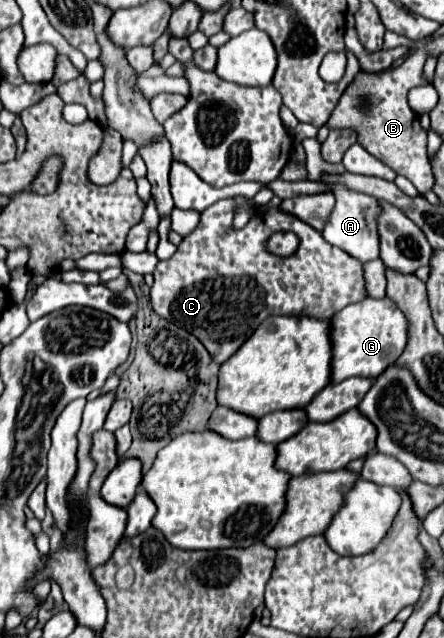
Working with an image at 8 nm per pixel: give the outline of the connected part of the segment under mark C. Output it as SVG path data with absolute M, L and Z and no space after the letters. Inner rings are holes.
M231 198L219 200L211 204L207 210L203 210L199 226L189 236L185 236L185 240L177 246L177 252L169 260L161 262L161 266L157 264L153 278L155 278L151 286L153 310L161 318L167 318L175 326L191 332L207 348L207 352L217 364L229 360L229 356L235 354L241 348L241 344L257 330L257 326L271 314L311 316L311 318L329 320L335 312L339 312L347 304L361 302L363 298L369 296L365 288L365 274L361 260L353 258L351 254L343 252L337 246L331 246L321 236L321 232L277 208L261 212L261 220L251 220L245 228L237 230L233 228ZM275 232L295 232L297 236L303 236L295 254L277 256L267 250L267 240Z

